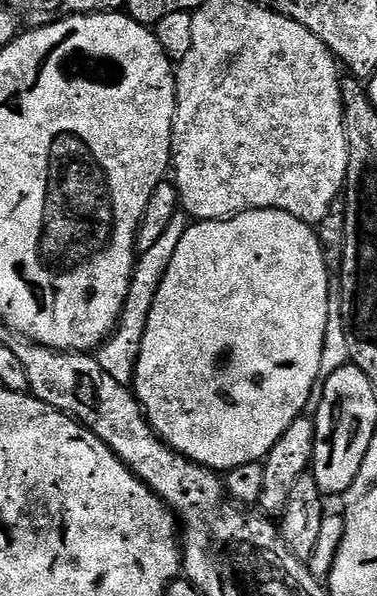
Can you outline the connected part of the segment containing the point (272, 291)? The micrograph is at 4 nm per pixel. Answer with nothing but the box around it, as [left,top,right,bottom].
[131,211,331,473]

